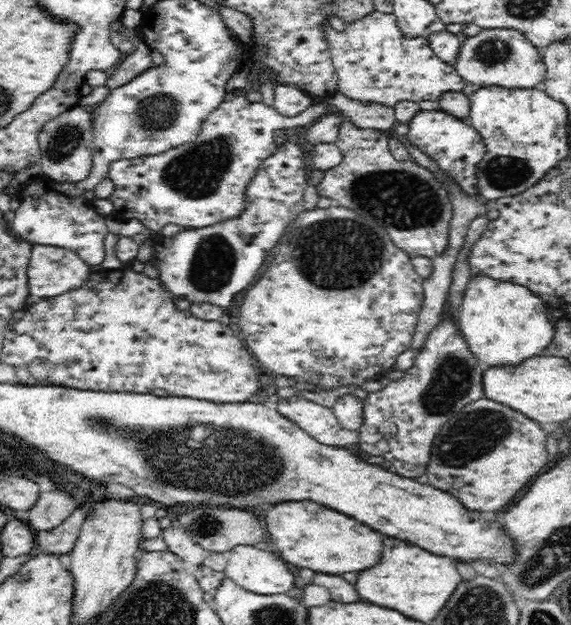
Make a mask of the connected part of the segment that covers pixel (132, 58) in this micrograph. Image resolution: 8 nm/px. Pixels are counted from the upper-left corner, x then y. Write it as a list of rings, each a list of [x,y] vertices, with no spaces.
[[[141,43],[137,50],[122,56],[119,64],[108,73],[105,86],[112,90],[122,84],[130,83],[130,80],[140,75],[142,71],[146,71],[148,67],[152,67],[150,49],[146,43]]]

